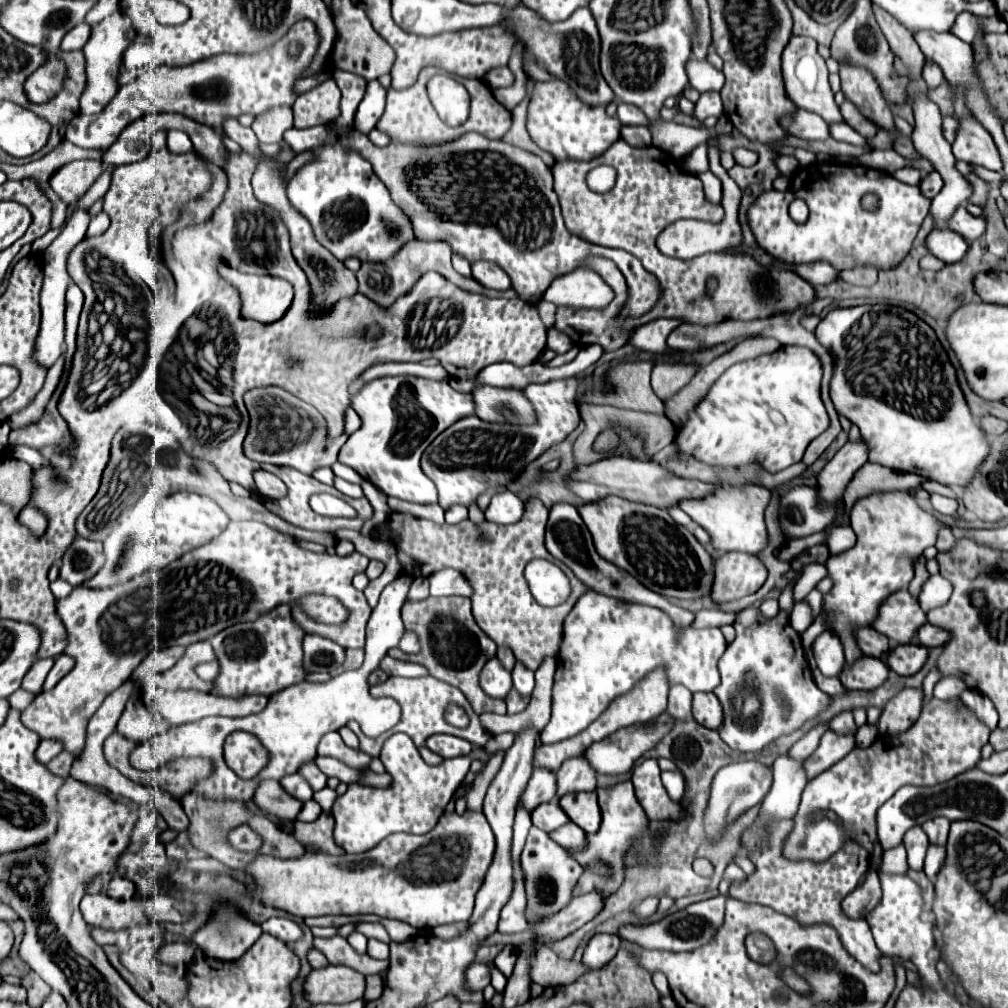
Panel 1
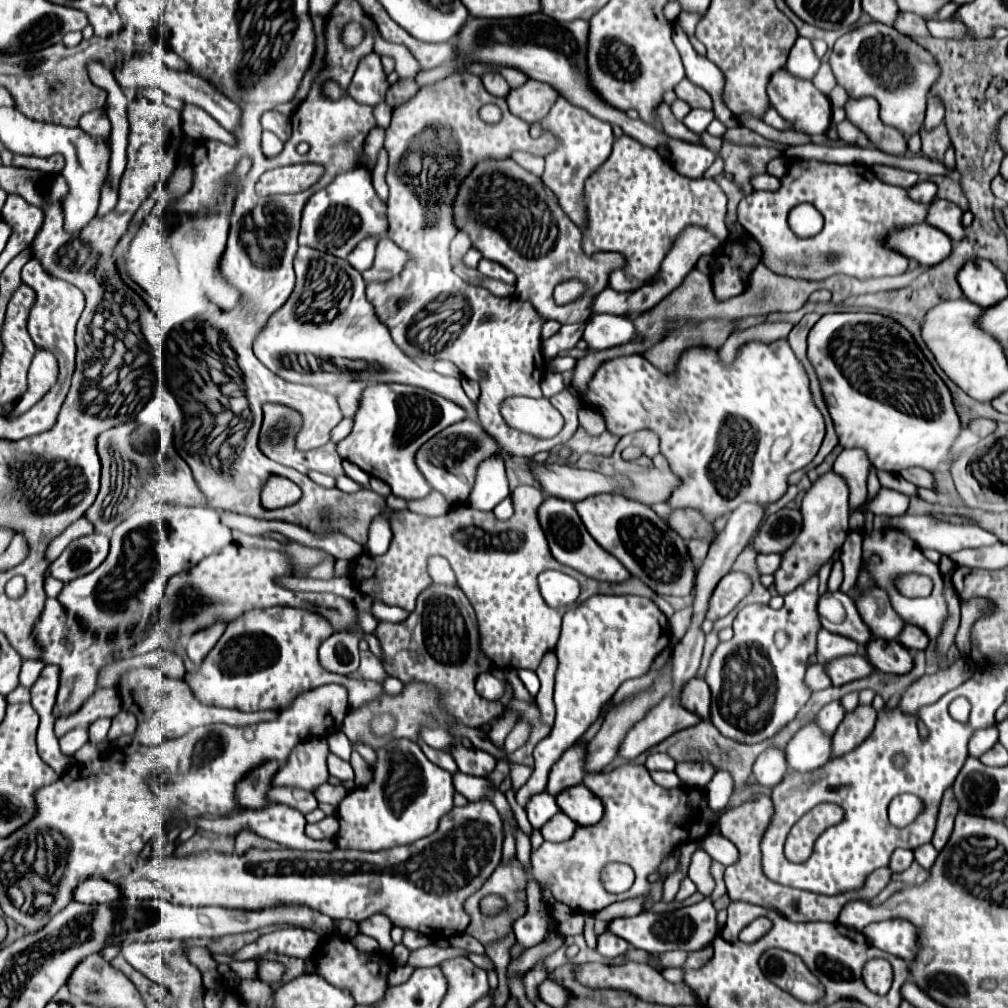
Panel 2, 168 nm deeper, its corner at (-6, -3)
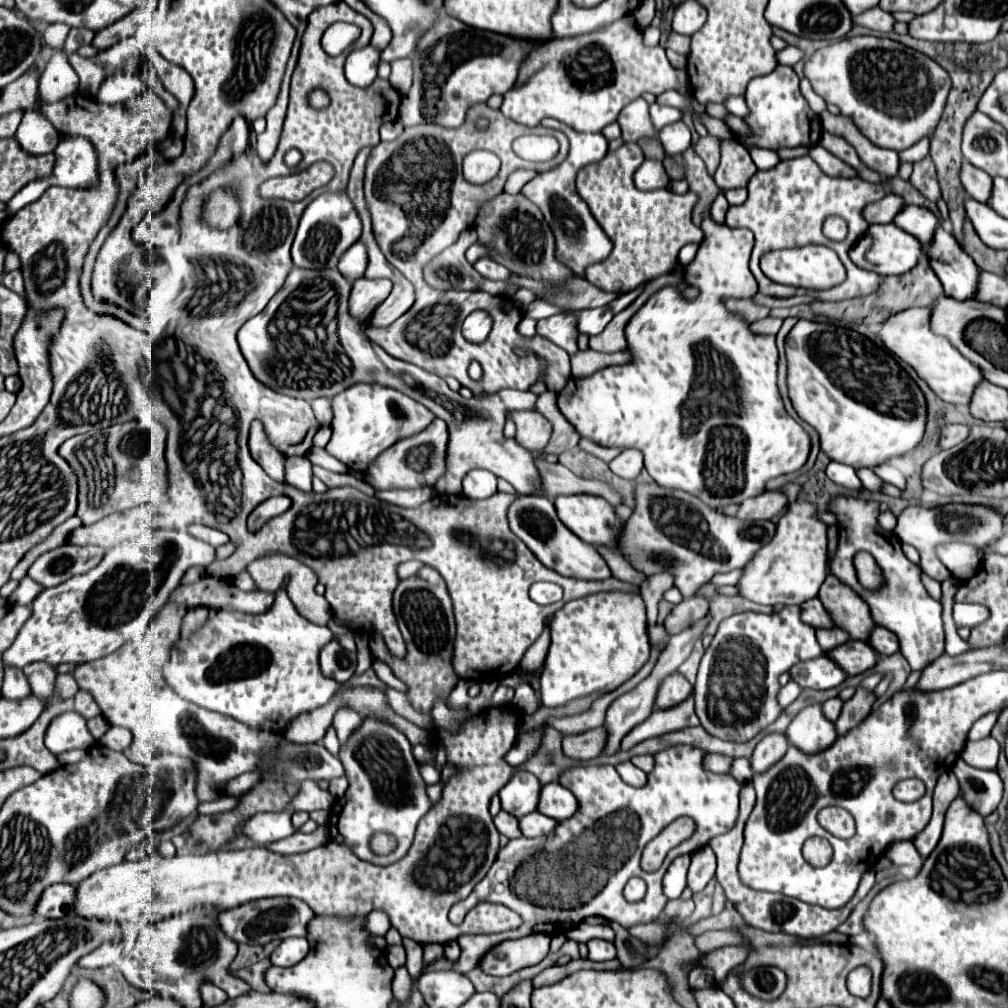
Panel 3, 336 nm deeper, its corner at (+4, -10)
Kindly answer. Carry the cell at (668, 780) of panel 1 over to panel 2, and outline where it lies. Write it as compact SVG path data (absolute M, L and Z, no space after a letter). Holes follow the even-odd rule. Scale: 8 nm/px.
M650 771L650 777L662 785L662 787L680 787L682 783L678 781L678 775L676 773L668 773L668 771Z

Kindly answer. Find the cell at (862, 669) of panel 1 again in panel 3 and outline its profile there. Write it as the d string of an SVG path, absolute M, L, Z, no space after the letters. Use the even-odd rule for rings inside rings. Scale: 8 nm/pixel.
M820 656L808 662L796 664L790 668L790 674L792 674L792 680L798 682L802 688L814 688L814 690L836 688L846 680L844 670L828 656Z

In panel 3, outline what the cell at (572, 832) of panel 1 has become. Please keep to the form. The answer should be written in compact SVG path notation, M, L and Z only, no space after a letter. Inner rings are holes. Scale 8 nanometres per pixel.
M532 812L520 820L520 830L526 838L538 838L538 836L548 836L550 832L554 832L556 824L558 824L556 820L540 812Z

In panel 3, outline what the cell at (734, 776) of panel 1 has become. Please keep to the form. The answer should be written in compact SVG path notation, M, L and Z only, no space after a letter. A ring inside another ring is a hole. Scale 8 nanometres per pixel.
M768 734L764 736L756 748L754 754L750 758L750 766L754 774L766 772L768 768L772 768L772 764L776 764L788 750L788 740L784 734Z

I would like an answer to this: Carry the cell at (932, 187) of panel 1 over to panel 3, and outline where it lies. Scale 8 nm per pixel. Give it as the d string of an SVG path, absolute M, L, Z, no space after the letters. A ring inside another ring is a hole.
M886 194L882 200L868 204L864 208L864 218L870 224L888 224L896 218L896 214L904 208L904 198L898 194Z

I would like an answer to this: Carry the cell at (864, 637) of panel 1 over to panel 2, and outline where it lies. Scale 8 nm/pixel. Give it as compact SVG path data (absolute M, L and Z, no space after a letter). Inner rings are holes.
M826 591L826 595L836 597L836 599L844 605L844 609L846 609L846 617L844 617L844 621L838 623L838 625L836 625L836 623L830 623L828 619L822 617L822 627L828 629L828 631L832 631L832 633L850 637L850 639L854 639L854 641L860 643L860 645L866 645L866 641L870 639L870 629L866 629L866 625L864 625L862 619L858 617L858 611L856 611L856 605L854 605L852 597L846 595L846 593L842 593L842 591L836 591L836 593Z

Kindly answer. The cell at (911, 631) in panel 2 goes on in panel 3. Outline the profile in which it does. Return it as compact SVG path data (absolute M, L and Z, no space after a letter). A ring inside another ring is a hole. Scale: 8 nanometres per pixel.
M876 626L876 628L872 630L868 644L870 644L878 654L890 656L890 654L900 652L900 642L898 642L896 634L890 632L890 630L886 630L886 628L880 628L880 626Z

